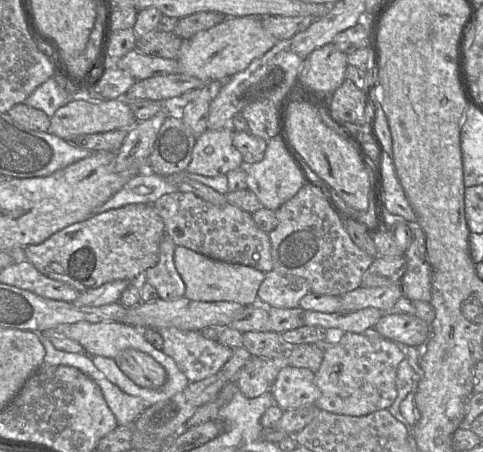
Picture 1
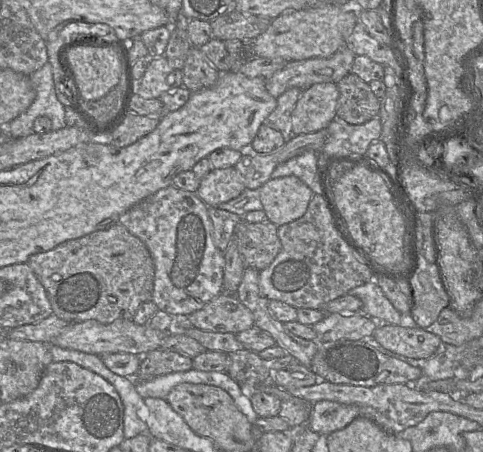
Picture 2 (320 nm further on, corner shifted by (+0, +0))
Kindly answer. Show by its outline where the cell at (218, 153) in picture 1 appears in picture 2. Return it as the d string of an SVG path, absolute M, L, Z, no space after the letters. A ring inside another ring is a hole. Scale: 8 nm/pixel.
M235 167L213 168L200 179L196 194L208 207L218 207L238 197L244 189L242 177Z

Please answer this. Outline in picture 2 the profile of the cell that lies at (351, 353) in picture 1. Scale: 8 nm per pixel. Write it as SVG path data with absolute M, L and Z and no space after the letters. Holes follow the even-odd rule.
M321 400L312 404L307 426L320 436L327 436L345 428L359 415L359 408L355 405Z

